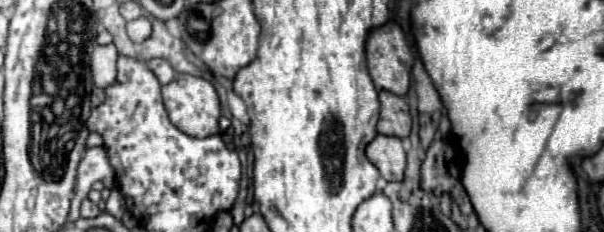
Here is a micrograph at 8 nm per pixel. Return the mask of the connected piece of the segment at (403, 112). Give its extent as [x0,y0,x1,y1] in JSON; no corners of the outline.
[377,91,411,137]

